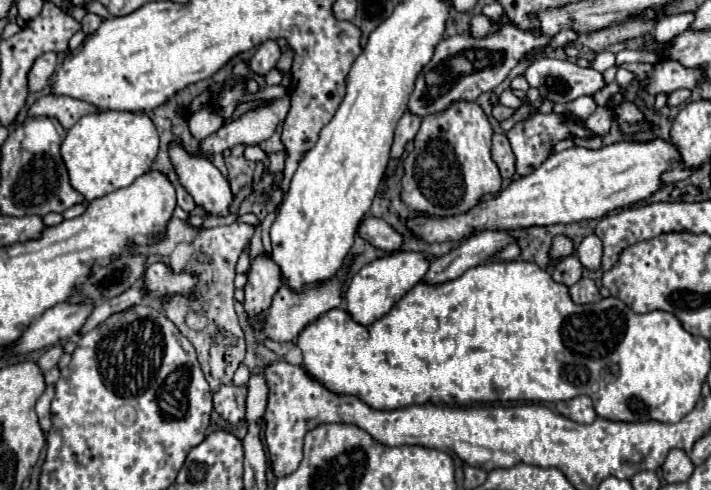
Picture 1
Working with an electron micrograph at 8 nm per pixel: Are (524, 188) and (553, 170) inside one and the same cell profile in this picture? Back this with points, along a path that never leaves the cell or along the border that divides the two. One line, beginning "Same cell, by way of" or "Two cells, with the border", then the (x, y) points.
Same cell, by way of (533, 179), (554, 173)

